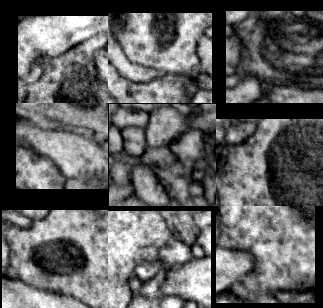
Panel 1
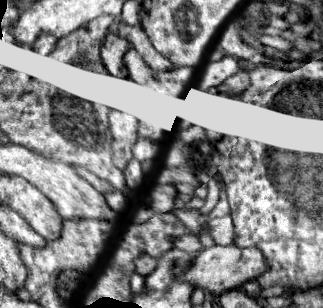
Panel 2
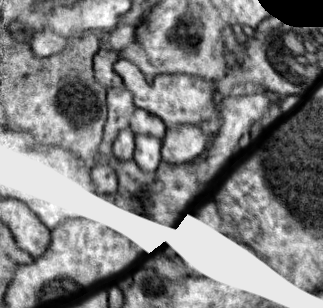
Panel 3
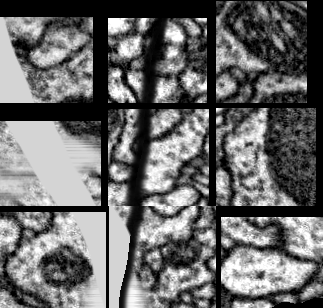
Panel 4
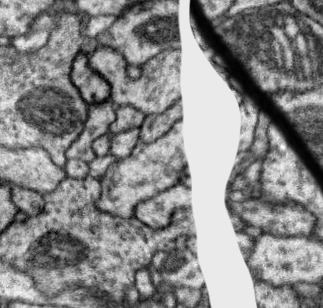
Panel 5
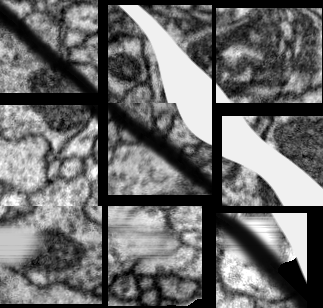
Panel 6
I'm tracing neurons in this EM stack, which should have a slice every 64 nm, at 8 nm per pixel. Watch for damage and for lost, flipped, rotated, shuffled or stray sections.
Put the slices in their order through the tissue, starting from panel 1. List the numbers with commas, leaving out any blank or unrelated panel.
1, 2, 3, 4, 5, 6

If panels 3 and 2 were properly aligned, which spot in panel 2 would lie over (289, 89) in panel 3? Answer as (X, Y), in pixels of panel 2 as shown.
(260, 60)

